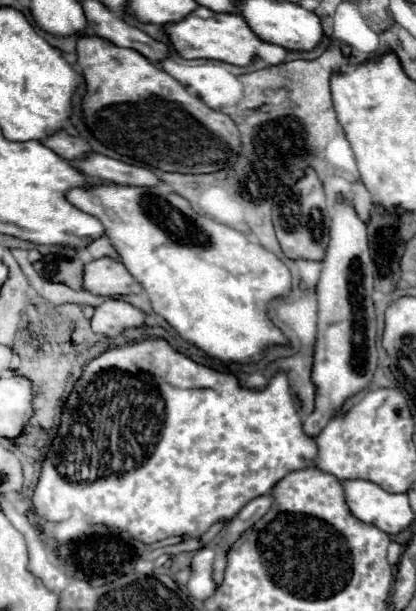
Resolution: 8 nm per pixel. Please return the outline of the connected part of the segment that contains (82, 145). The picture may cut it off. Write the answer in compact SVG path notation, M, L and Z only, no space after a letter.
M57 130L55 134L47 136L43 140L43 146L51 148L57 156L65 158L65 160L75 160L75 158L81 158L85 156L87 152L91 152L89 144L83 140L83 138L75 138L75 136L69 136L65 130Z

